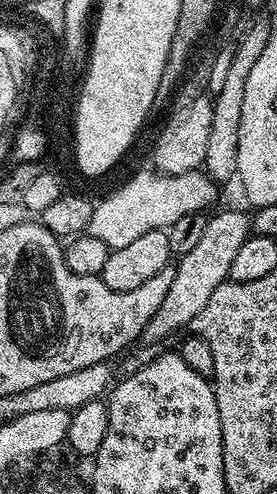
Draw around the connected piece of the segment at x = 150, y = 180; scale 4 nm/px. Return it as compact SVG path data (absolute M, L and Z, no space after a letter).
M157 170L149 171L136 173L127 184L120 185L115 192L108 193L102 201L99 199L95 203L92 210L92 222L88 229L89 236L100 238L100 242L104 242L111 250L120 246L129 246L133 240L140 238L140 234L148 234L148 230L167 230L189 212L201 213L218 196L215 182L207 176L205 171L195 170L175 176L165 175Z

